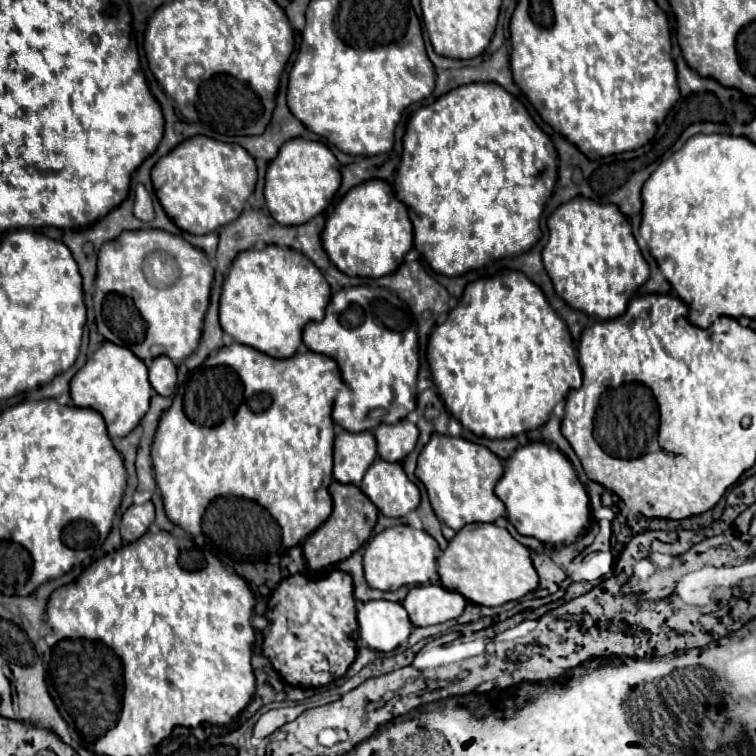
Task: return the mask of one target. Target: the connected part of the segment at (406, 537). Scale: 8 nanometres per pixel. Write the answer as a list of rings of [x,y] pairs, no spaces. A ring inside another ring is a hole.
[[[398,524],[376,534],[364,550],[366,582],[378,590],[396,590],[404,584],[426,584],[436,574],[436,558],[440,554],[438,542],[426,532],[406,524]]]

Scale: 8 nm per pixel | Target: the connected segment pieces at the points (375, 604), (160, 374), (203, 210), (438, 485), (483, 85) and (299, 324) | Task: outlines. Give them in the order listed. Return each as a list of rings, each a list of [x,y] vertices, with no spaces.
[[[370,600],[358,608],[360,638],[366,646],[380,652],[392,652],[404,644],[412,632],[408,612],[400,602]]]
[[[158,356],[150,366],[150,384],[162,396],[172,396],[176,388],[176,366],[168,356]]]
[[[192,136],[174,146],[152,168],[154,192],[168,218],[184,232],[208,234],[234,222],[256,184],[254,158],[238,144]]]
[[[432,434],[418,456],[416,468],[416,476],[426,486],[436,516],[452,530],[460,530],[470,522],[494,522],[504,516],[506,508],[494,494],[494,486],[502,472],[502,460],[486,446],[444,434]]]
[[[472,82],[472,84],[464,84],[464,86],[450,90],[448,94],[440,96],[434,104],[420,106],[406,122],[406,134],[404,134],[402,142],[404,142],[404,152],[402,152],[398,172],[396,172],[394,192],[406,204],[408,216],[414,224],[414,246],[426,258],[426,262],[432,266],[432,270],[446,274],[446,276],[460,276],[468,270],[486,266],[494,258],[504,258],[504,256],[514,256],[514,254],[526,252],[540,238],[540,220],[538,218],[542,216],[544,204],[552,196],[552,188],[556,184],[558,156],[556,156],[550,136],[540,130],[540,126],[532,120],[532,116],[524,108],[524,104],[518,98],[514,98],[510,92],[506,92],[502,86],[492,84],[492,82]]]
[[[268,244],[264,248],[252,248],[248,252],[240,252],[230,266],[230,272],[222,284],[220,296],[220,324],[222,330],[228,332],[236,342],[252,346],[272,358],[288,358],[302,344],[302,328],[312,320],[322,320],[326,304],[330,300],[330,286],[324,274],[304,258],[304,254],[280,248],[276,244]]]

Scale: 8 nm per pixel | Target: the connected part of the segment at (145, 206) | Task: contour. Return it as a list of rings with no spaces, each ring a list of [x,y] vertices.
[[[142,184],[136,186],[136,198],[134,198],[134,216],[142,222],[150,222],[154,220],[155,212],[152,208],[152,198],[146,192],[146,188]]]

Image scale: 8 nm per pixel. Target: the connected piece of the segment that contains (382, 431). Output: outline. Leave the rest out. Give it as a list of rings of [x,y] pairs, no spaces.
[[[408,420],[396,424],[380,424],[374,430],[378,442],[378,456],[388,462],[400,462],[408,452],[414,450],[420,430]]]

